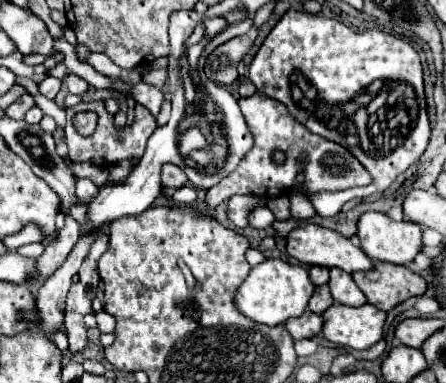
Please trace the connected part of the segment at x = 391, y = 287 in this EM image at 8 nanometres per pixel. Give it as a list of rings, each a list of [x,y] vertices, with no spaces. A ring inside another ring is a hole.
[[[374,263],[370,271],[356,271],[352,277],[368,303],[382,311],[390,311],[412,295],[424,295],[428,287],[418,273],[396,263]]]

